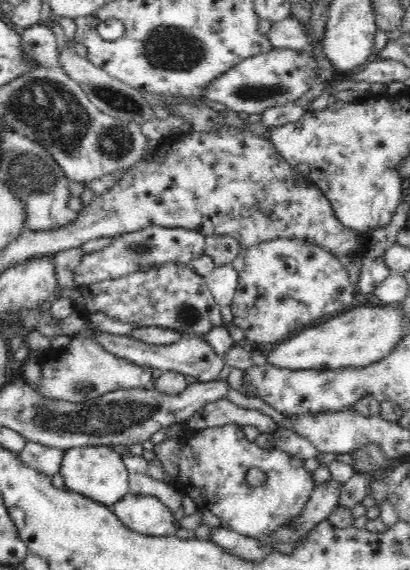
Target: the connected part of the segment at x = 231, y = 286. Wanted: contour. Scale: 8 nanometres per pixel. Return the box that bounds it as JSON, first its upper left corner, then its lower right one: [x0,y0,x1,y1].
[205,264,239,306]

